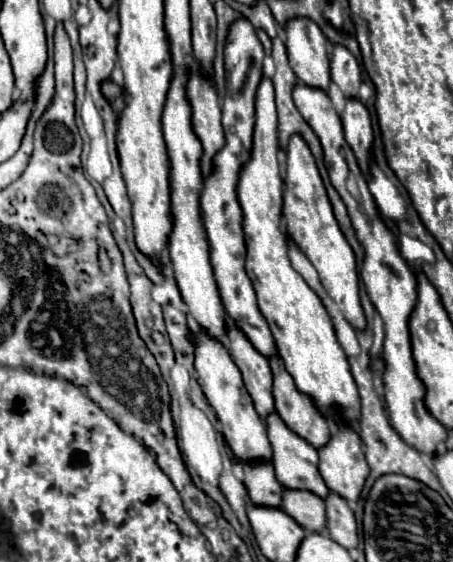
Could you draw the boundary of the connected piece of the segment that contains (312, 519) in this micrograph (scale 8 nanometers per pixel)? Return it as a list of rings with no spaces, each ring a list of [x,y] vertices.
[[[282,490],[282,510],[290,512],[306,532],[322,532],[326,526],[324,500],[308,490]]]

